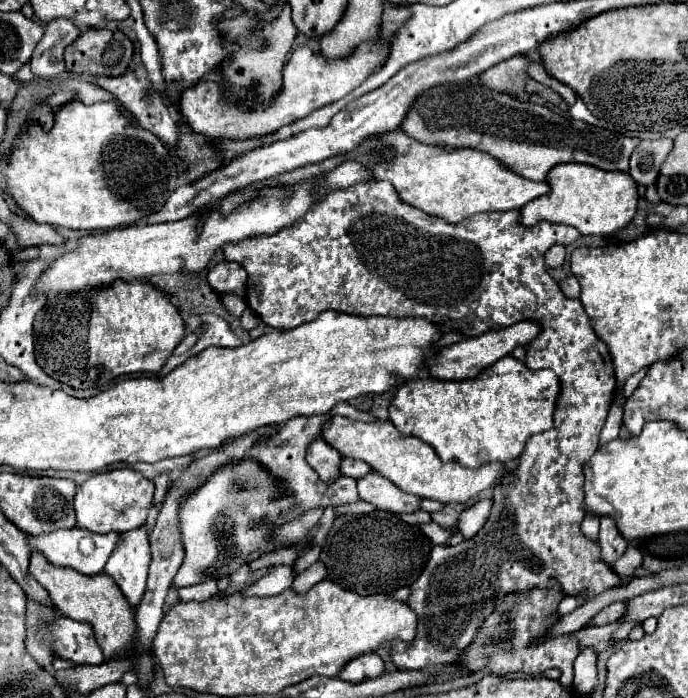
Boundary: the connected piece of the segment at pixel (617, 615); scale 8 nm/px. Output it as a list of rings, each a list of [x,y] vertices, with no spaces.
[[[626,601],[612,603],[612,605],[608,605],[606,609],[602,609],[600,613],[596,613],[596,615],[590,619],[588,627],[590,627],[590,625],[606,625],[606,623],[614,623],[614,621],[622,619],[624,613],[626,613]]]

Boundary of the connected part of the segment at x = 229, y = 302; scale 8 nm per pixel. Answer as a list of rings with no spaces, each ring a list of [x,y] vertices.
[[[222,295],[222,305],[224,305],[232,315],[236,315],[236,317],[240,317],[242,311],[246,309],[246,303],[244,303],[240,297],[236,297],[236,295]]]

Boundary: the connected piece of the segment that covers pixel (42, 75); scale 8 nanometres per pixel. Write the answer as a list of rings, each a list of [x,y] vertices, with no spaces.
[[[52,19],[44,27],[44,37],[34,49],[30,69],[38,79],[52,79],[64,73],[64,47],[80,35],[80,29],[70,19]]]

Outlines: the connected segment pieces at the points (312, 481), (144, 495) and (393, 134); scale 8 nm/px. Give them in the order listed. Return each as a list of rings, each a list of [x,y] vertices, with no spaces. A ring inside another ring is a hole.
[[[338,403],[328,415],[314,415],[314,417],[296,417],[296,419],[290,419],[290,423],[282,425],[278,435],[274,437],[268,437],[266,443],[262,445],[254,445],[250,449],[250,457],[260,461],[272,475],[276,475],[278,479],[286,481],[290,485],[290,491],[294,491],[296,495],[296,511],[304,513],[312,507],[324,507],[324,515],[318,523],[318,533],[316,533],[316,543],[322,543],[322,539],[326,537],[326,533],[330,531],[332,527],[332,521],[334,521],[334,511],[332,507],[334,505],[342,505],[342,503],[352,503],[352,501],[358,501],[358,491],[356,491],[356,481],[350,479],[350,477],[340,477],[336,483],[332,485],[326,485],[324,481],[318,479],[316,471],[306,463],[306,449],[308,445],[318,439],[322,435],[322,427],[336,415],[342,415],[342,417],[348,417],[352,421],[378,421],[372,413],[368,411],[358,411],[356,407],[348,405],[348,403]]]
[[[114,469],[92,475],[80,485],[74,495],[76,509],[76,527],[106,533],[106,531],[130,531],[140,527],[146,521],[146,513],[152,505],[154,483],[144,479],[138,471],[132,469]]]
[[[390,131],[388,135],[372,137],[364,141],[358,149],[352,153],[344,153],[338,157],[330,157],[322,163],[309,164],[298,169],[281,173],[272,179],[266,179],[254,183],[252,187],[246,187],[238,193],[230,193],[226,199],[222,199],[222,213],[228,215],[234,207],[238,207],[242,201],[254,197],[258,189],[275,187],[286,183],[296,183],[302,179],[308,179],[320,171],[330,171],[342,159],[358,159],[366,167],[374,171],[374,177],[378,181],[390,181],[400,199],[428,215],[436,215],[444,219],[446,223],[458,223],[470,215],[486,213],[486,211],[510,211],[510,209],[522,209],[528,201],[544,195],[550,191],[550,185],[546,181],[536,183],[530,181],[506,165],[498,163],[492,155],[478,151],[478,149],[448,149],[440,151],[438,147],[430,147],[426,143],[414,141],[404,131]]]

